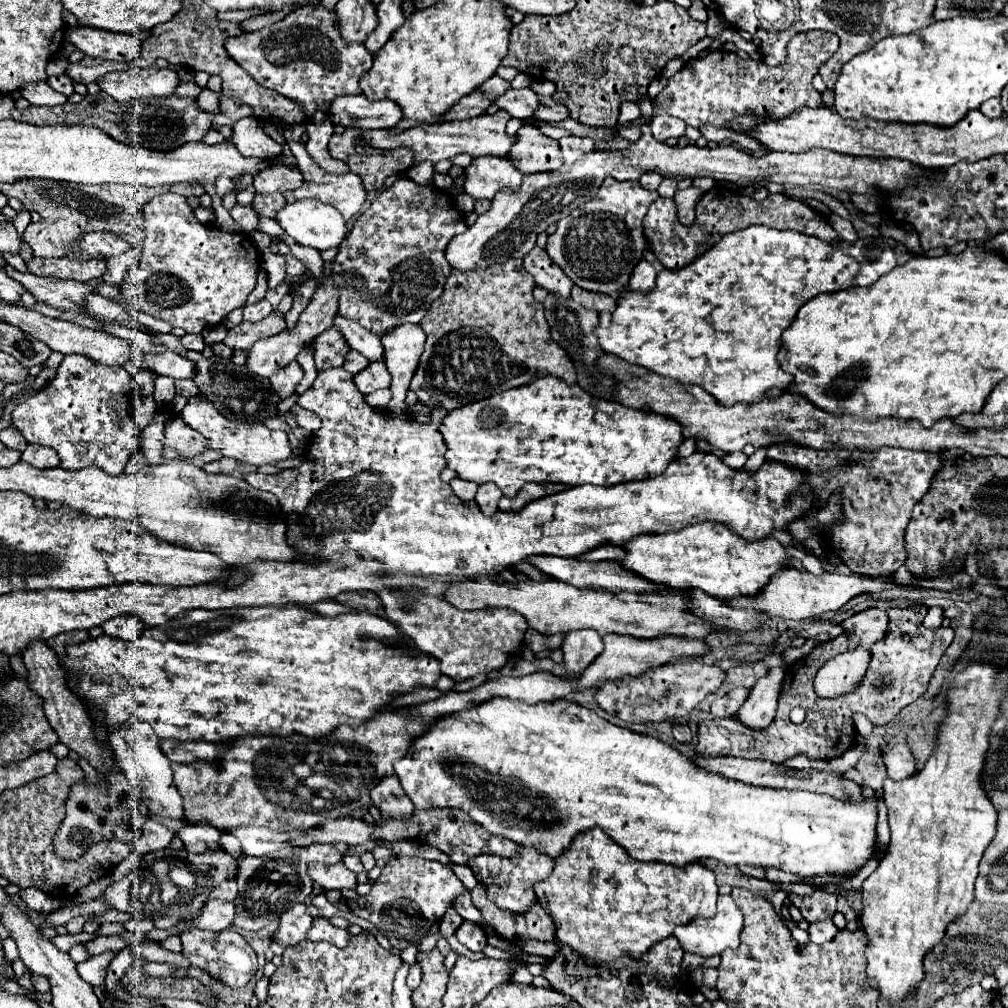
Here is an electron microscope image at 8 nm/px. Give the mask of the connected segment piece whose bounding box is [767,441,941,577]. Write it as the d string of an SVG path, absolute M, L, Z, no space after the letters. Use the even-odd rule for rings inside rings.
M787 441L769 445L767 459L775 459L807 471L809 477L803 491L815 491L815 509L823 507L827 503L827 497L837 487L843 489L845 515L841 523L831 529L827 549L839 555L851 571L869 577L887 577L905 563L907 549L903 533L911 519L911 509L929 491L929 481L941 467L941 459L935 453L917 453L893 447L885 447L873 453L849 453L845 449L819 451Z

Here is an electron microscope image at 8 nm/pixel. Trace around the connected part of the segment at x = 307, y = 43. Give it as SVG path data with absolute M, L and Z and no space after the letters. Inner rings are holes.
M323 5L319 7L299 7L289 13L279 23L265 27L261 31L243 33L239 37L229 37L225 49L233 61L237 61L261 87L273 89L293 101L299 101L307 115L313 115L317 107L329 109L331 101L341 95L359 95L359 79L373 65L373 55L367 53L363 45L345 45L339 29L337 17L329 13ZM283 31L289 33L289 63L275 65L267 59L275 37Z

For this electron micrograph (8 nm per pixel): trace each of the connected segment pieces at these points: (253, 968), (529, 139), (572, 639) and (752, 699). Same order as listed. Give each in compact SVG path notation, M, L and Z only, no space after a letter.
M225 929L225 931L183 931L181 933L181 943L183 943L183 955L191 961L193 967L199 967L207 971L213 979L219 983L231 987L231 989L245 989L245 985L255 977L259 963L257 963L257 953L249 947L249 943L235 931L235 929Z
M525 123L517 131L517 141L507 155L521 175L555 171L563 165L559 143L551 137L543 137L537 125Z
M593 629L569 631L563 639L561 649L563 649L563 655L565 655L567 669L571 673L579 675L603 651L603 639Z
M783 667L769 669L765 677L761 677L753 689L749 691L747 701L741 705L737 719L751 729L767 729L777 711L777 699L781 693L785 671Z

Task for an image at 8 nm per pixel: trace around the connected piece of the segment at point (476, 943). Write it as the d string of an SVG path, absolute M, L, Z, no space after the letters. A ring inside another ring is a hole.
M463 921L463 925L459 927L459 933L455 933L455 937L471 951L483 951L487 947L485 929L477 923L471 923L471 921Z

